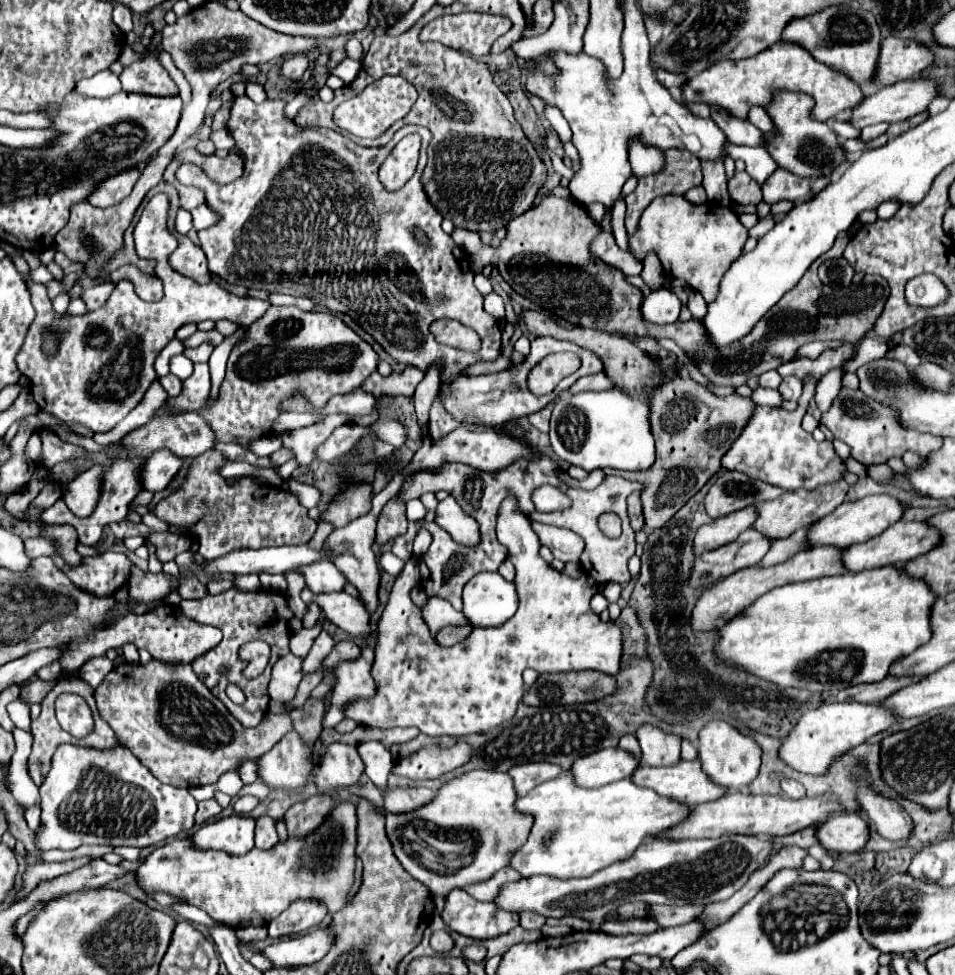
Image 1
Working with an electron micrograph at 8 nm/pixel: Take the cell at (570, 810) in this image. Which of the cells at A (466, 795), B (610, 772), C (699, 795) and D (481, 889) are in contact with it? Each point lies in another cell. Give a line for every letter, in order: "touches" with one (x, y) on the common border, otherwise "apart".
A: touches (530, 829)
B: touches (594, 787)
C: touches (660, 794)
D: touches (516, 870)

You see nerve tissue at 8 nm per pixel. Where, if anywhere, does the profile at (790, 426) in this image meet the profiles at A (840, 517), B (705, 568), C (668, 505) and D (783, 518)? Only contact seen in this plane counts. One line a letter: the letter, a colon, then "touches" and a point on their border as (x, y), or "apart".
A: apart
B: apart
C: touches (736, 437)
D: touches (815, 488)

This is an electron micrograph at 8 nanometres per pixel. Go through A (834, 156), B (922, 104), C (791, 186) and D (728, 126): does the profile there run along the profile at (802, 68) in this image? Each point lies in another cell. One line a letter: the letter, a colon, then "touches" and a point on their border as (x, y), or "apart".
A: touches (800, 92)
B: touches (856, 105)
C: apart
D: touches (727, 112)

